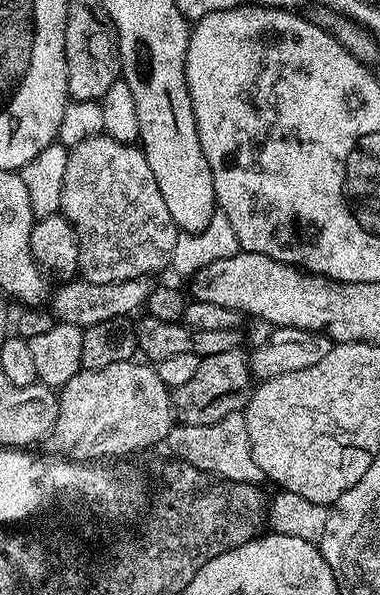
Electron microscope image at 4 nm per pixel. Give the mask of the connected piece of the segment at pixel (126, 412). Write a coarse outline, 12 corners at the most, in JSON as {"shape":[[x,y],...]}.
{"shape":[[139,360],[63,385],[60,431],[126,456],[160,445],[173,398]]}

